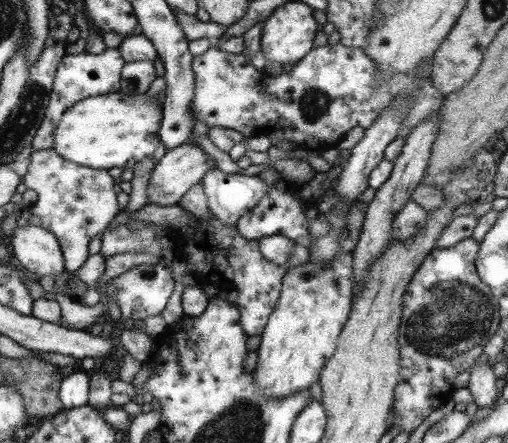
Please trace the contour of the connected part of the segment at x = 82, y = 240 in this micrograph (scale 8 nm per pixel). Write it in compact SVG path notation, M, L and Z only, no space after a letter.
M33 149L21 182L29 190L36 192L37 200L33 205L21 208L16 226L40 226L51 232L62 249L64 268L76 271L89 256L89 240L100 238L103 230L119 212L116 193L113 191L114 178L106 170L95 170L63 160L53 149Z

